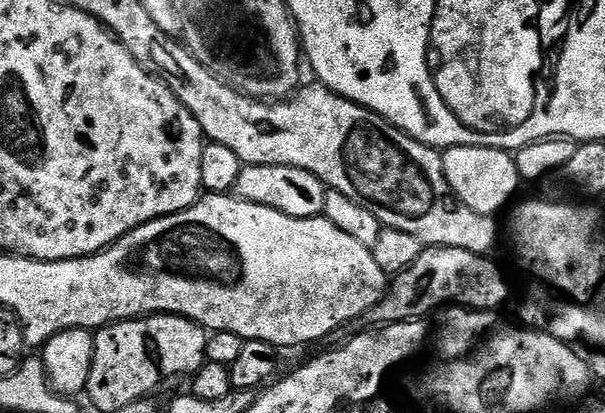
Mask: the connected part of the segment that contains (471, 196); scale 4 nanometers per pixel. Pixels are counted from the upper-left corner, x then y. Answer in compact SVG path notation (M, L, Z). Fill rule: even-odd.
M450 146L448 150L444 151L441 163L443 164L443 168L445 169L445 178L449 181L449 188L453 191L454 194L460 198L461 202L465 206L469 206L475 211L475 213L482 216L493 216L496 215L496 210L501 210L505 205L508 204L509 201L512 200L513 197L517 194L517 185L522 185L523 179L521 174L517 170L517 159L514 157L510 151L507 150L496 150L495 148L491 148L490 146Z

